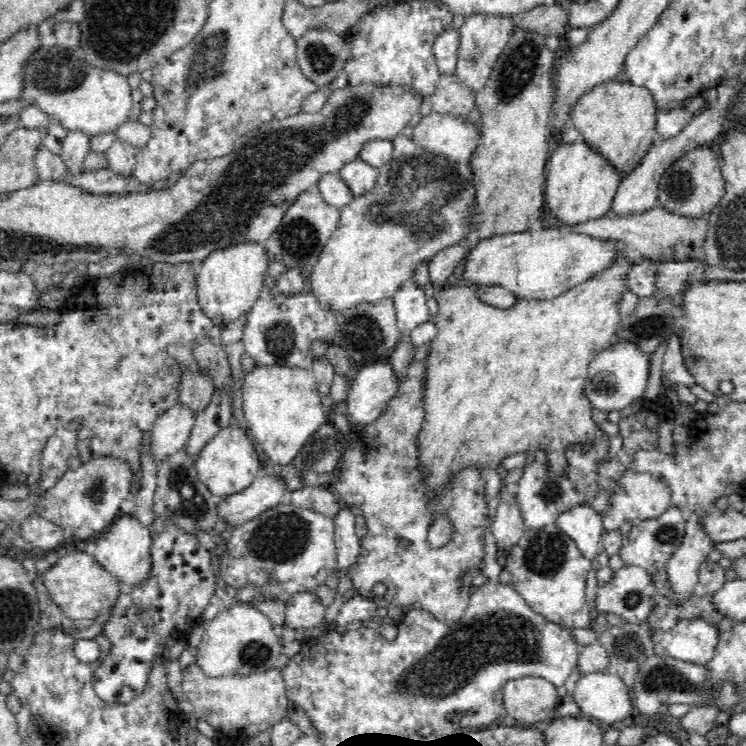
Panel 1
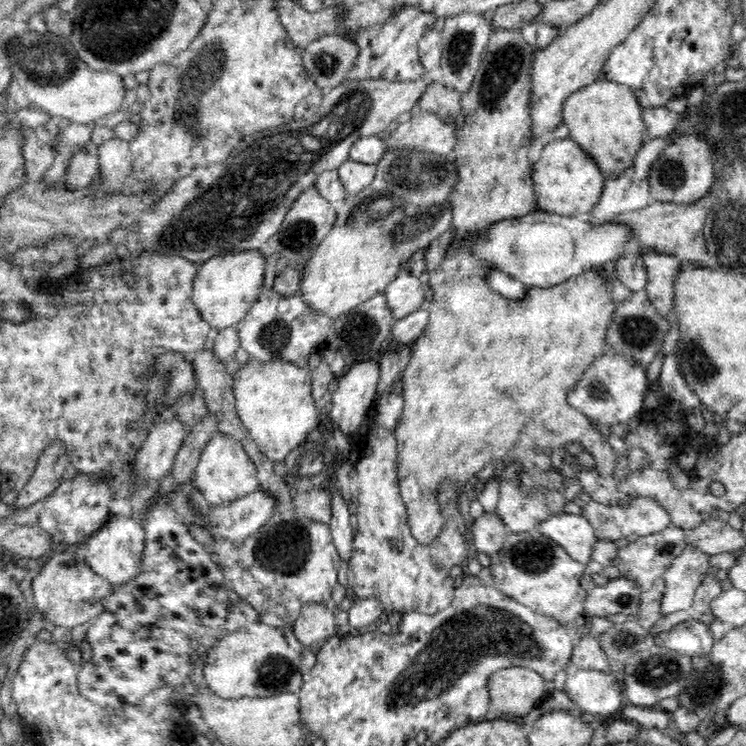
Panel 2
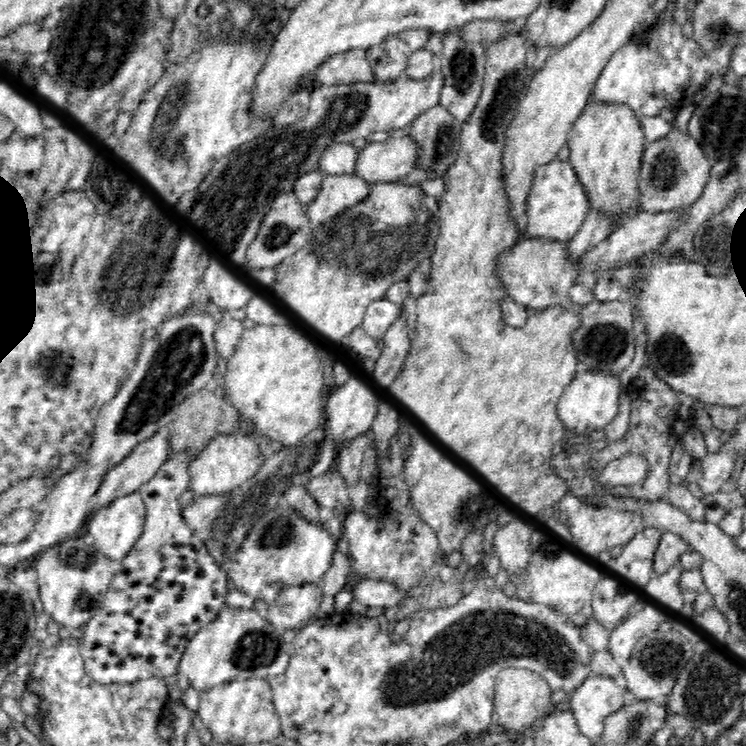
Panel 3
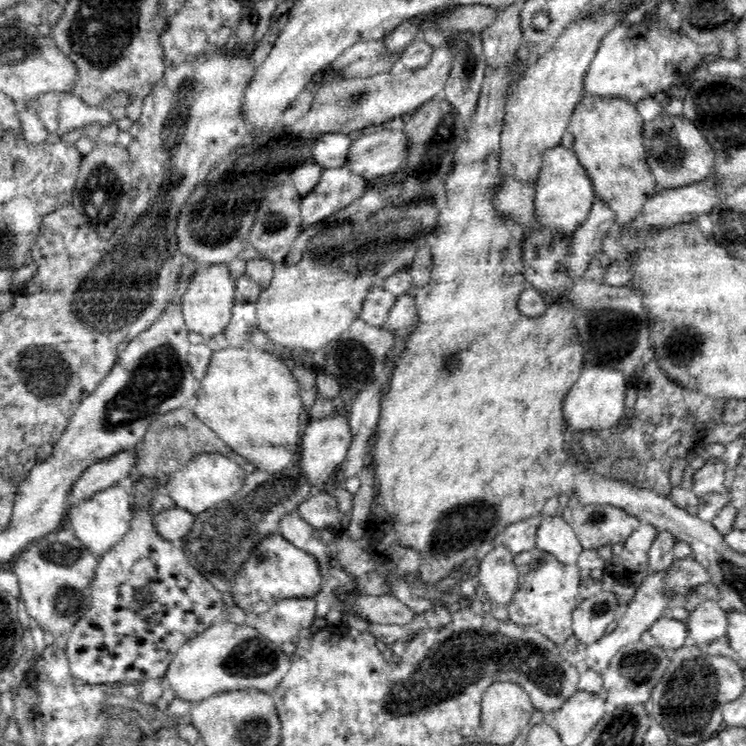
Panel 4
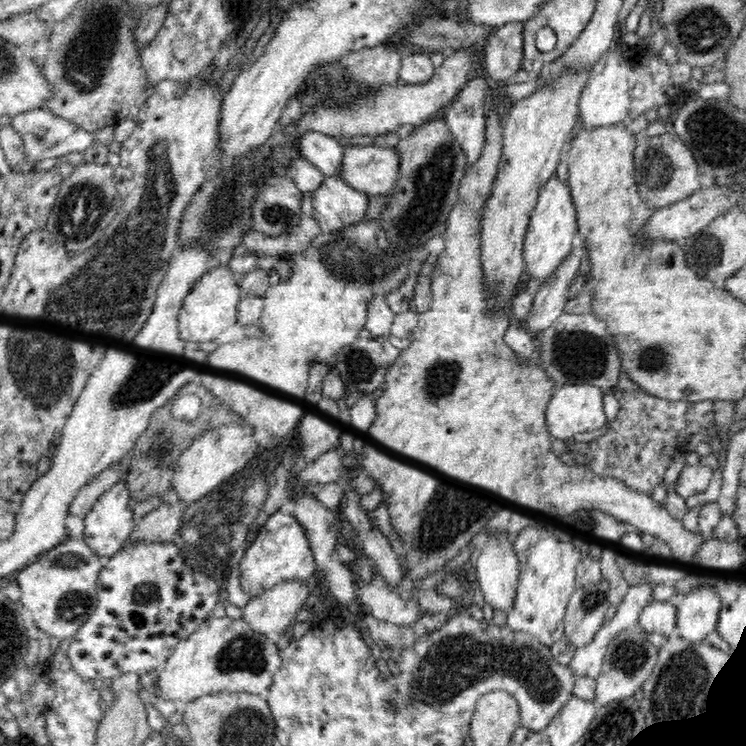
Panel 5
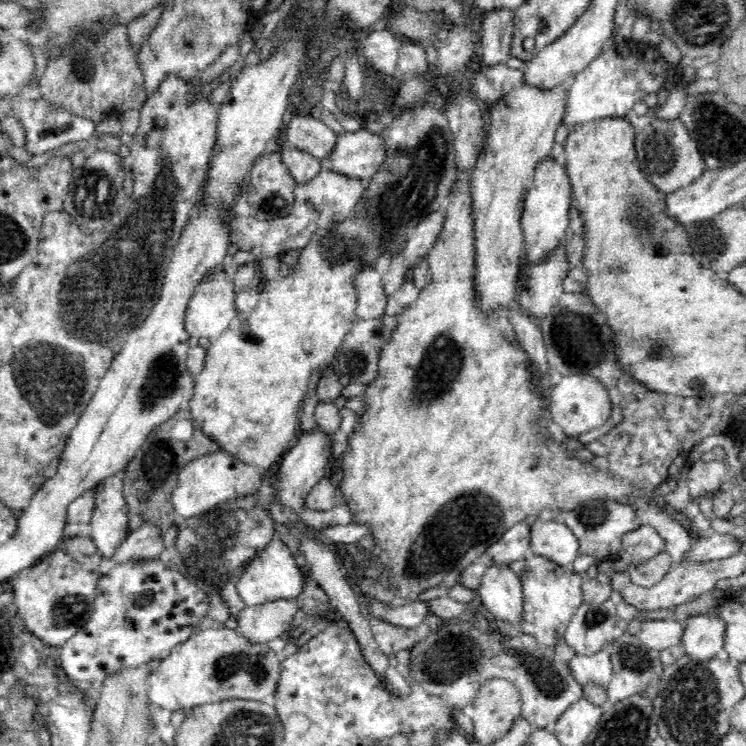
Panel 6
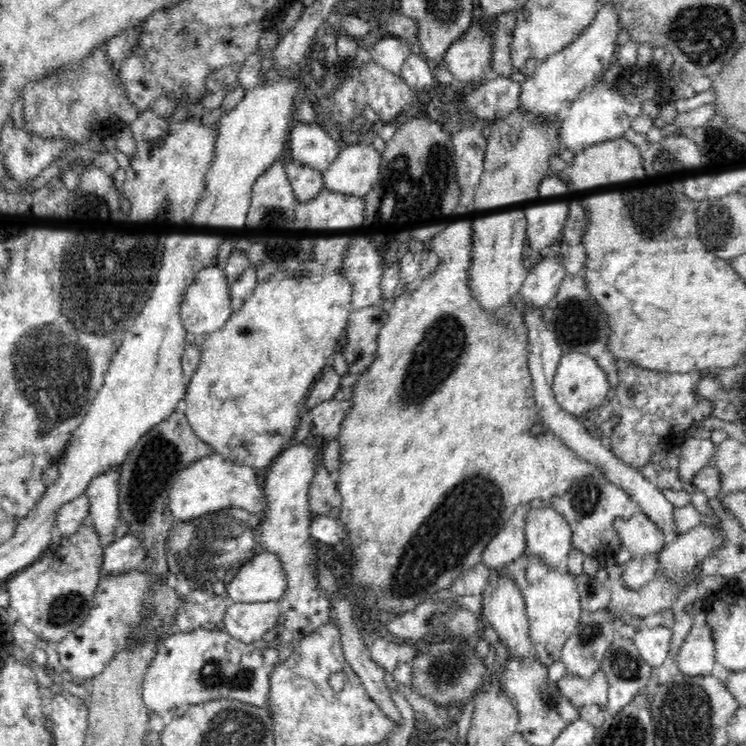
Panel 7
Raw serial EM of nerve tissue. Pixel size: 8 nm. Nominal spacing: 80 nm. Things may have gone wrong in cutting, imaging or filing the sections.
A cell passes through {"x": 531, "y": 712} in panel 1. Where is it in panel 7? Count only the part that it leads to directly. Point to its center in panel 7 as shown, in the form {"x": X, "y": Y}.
{"x": 495, "y": 720}

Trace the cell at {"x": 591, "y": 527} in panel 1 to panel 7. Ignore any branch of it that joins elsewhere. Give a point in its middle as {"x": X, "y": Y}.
{"x": 546, "y": 531}

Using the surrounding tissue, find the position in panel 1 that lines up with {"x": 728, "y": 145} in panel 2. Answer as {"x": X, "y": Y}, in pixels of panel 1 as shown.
{"x": 736, "y": 149}

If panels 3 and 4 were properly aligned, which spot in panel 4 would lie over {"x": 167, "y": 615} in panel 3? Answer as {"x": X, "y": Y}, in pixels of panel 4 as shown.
{"x": 159, "y": 619}

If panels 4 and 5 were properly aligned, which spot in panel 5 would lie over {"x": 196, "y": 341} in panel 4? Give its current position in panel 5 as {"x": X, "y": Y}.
{"x": 198, "y": 344}

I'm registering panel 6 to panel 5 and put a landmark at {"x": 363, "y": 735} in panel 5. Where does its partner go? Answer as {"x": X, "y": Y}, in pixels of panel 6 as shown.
{"x": 367, "y": 728}

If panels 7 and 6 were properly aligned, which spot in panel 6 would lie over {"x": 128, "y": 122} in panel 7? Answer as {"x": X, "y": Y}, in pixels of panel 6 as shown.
{"x": 135, "y": 110}

